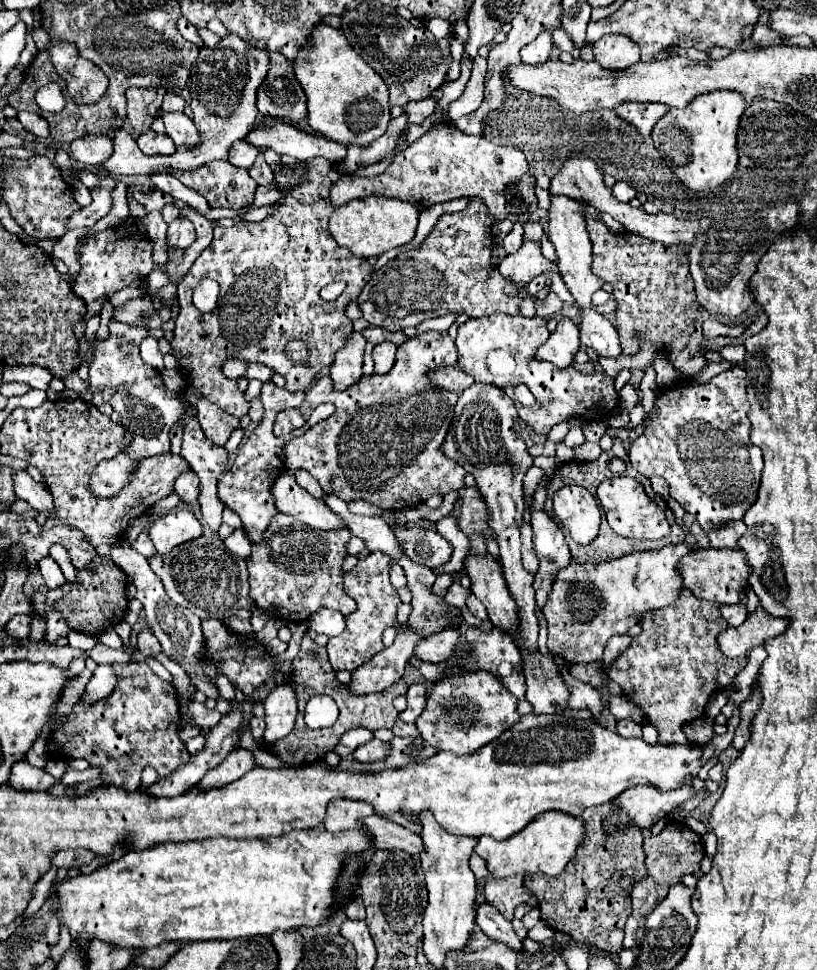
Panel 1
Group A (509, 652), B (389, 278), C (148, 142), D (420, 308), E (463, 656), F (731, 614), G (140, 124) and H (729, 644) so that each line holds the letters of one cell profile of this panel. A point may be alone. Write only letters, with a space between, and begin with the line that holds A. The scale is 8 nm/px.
A E
B D
C
F
G
H

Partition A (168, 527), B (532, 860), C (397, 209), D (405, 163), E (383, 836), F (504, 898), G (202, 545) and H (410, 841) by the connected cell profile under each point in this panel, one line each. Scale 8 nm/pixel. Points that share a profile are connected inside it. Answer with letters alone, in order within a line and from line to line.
A
B
C
D
E H
F
G

